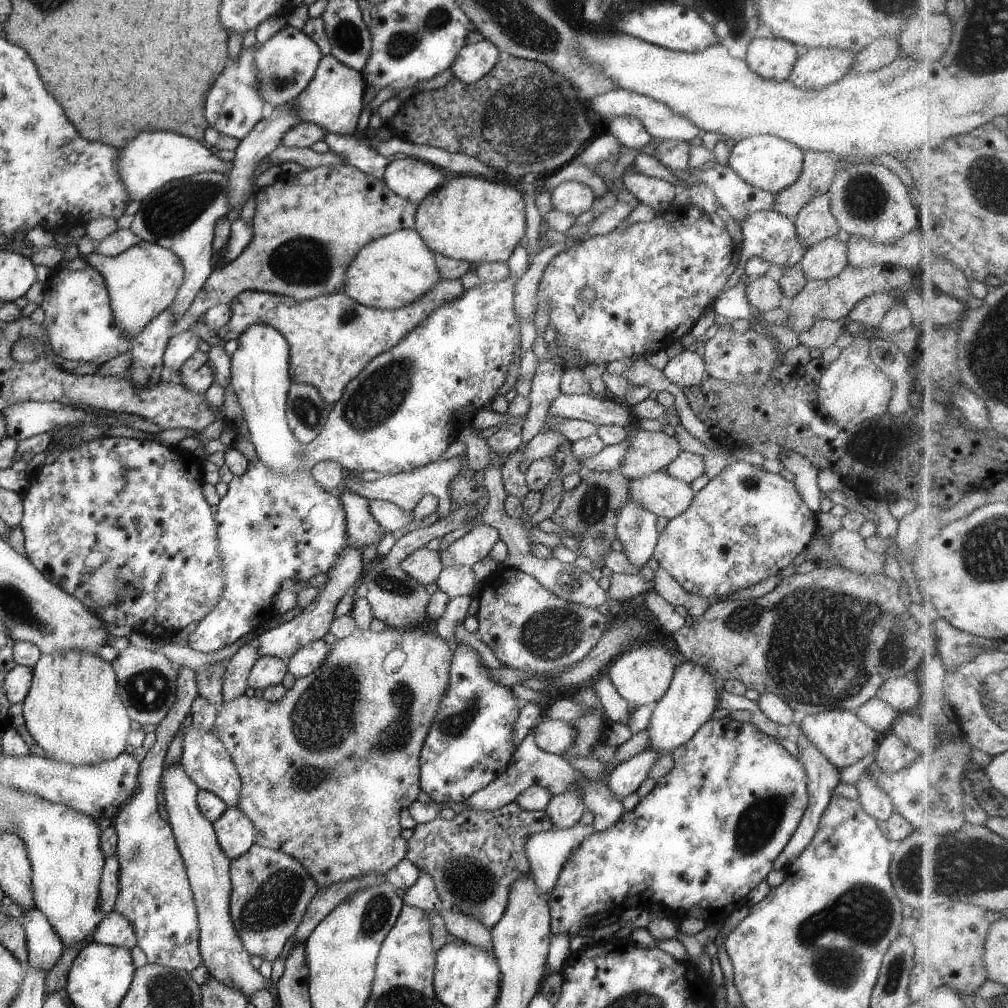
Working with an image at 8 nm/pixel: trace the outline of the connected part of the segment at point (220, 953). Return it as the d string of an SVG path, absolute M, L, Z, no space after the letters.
M167 764L163 767L163 772L160 776L160 787L165 799L165 809L167 811L167 822L171 827L181 860L185 866L185 872L188 878L188 883L193 894L194 903L196 906L196 915L198 922L198 947L201 957L200 964L203 964L207 969L209 977L215 978L217 982L223 982L235 990L241 992L243 998L249 1000L251 994L255 994L257 990L271 989L271 982L264 978L257 969L254 969L249 960L251 955L241 944L237 932L233 928L230 918L228 900L230 897L230 874L228 866L230 860L223 854L219 844L217 844L215 832L212 822L205 820L201 816L201 812L197 810L196 794L200 788L191 782L191 779L185 774L183 767L180 764Z

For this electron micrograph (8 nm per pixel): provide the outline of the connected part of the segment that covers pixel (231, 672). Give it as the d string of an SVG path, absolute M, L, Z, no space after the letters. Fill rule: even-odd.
M251 639L247 644L239 647L225 664L226 672L222 681L221 696L223 701L233 700L244 694L248 688L248 671L253 666L257 656L259 642Z

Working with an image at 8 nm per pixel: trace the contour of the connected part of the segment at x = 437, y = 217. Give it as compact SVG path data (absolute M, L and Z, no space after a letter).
M456 175L449 177L436 191L427 194L416 205L414 229L426 246L447 258L467 261L469 264L506 262L517 243L523 241L525 232L525 194L517 191L515 185L497 184L483 178Z

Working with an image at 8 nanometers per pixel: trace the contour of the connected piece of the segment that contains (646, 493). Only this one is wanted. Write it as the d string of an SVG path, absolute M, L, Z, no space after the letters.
M665 470L628 480L628 496L647 512L671 519L689 506L694 492L688 484L669 476Z

